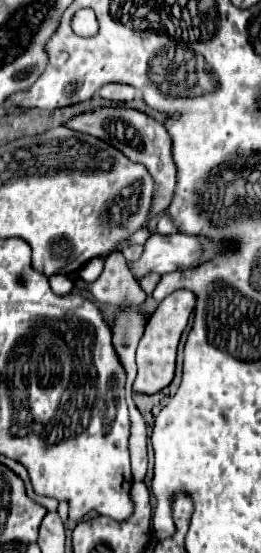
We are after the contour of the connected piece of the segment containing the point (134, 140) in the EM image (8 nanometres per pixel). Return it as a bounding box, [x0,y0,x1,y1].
[63,105,177,229]

